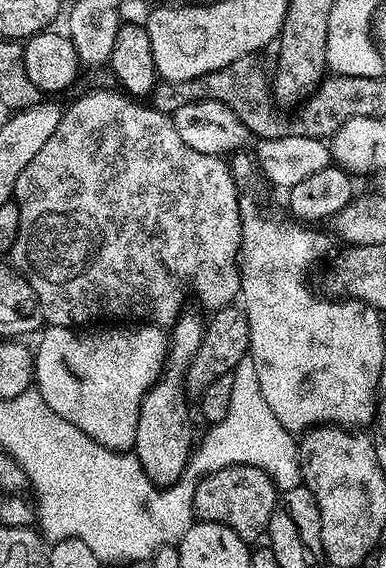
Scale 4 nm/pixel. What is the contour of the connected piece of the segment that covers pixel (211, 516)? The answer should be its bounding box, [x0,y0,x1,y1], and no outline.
[192,464,278,542]

